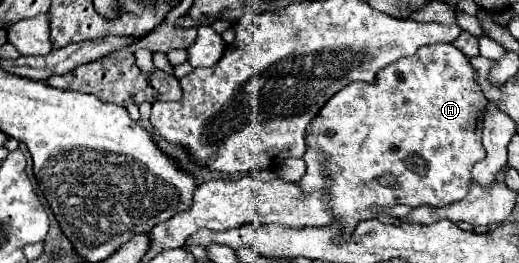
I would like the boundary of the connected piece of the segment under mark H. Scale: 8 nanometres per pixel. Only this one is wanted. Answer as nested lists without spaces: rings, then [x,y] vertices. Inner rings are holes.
[[[452,43],[420,47],[412,57],[402,57],[400,61],[380,69],[372,83],[354,81],[346,85],[328,101],[328,105],[324,105],[324,109],[320,109],[320,117],[308,125],[308,145],[302,157],[308,169],[300,185],[304,193],[316,189],[330,191],[330,207],[336,221],[344,225],[344,237],[352,233],[358,221],[374,219],[378,215],[378,207],[444,207],[460,201],[460,197],[466,197],[468,193],[472,165],[486,157],[480,125],[484,105],[488,105],[488,99],[476,81],[476,69],[464,53],[460,53]],[[384,173],[394,175],[394,185],[386,186],[377,181]]]

